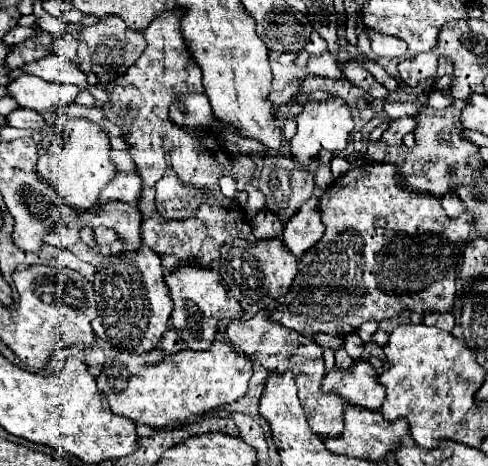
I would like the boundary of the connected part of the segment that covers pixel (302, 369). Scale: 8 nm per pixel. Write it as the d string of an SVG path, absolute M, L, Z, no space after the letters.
M259 312L255 318L247 322L231 322L227 326L227 336L231 344L243 352L245 356L255 356L267 372L283 374L291 370L295 374L295 384L299 388L299 400L305 408L307 422L311 430L321 438L339 438L343 432L343 404L339 400L333 400L333 396L325 396L321 392L321 382L325 378L325 366L323 366L323 350L315 344L315 340L305 340L299 332L281 328L275 322L269 322L265 312Z

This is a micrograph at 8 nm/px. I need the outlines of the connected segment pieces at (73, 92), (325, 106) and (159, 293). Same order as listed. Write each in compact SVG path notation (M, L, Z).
M27 74L13 80L7 90L9 96L13 96L23 108L37 110L49 124L56 120L56 115L49 112L51 106L69 104L79 96L79 88L75 84L53 84Z
M329 98L329 100L311 100L303 106L303 112L297 116L297 134L289 142L291 156L299 162L301 168L307 168L311 160L319 158L321 150L329 150L331 154L341 154L347 148L349 134L353 132L353 118L347 108L347 104L341 98Z
M147 248L137 254L107 258L101 266L97 266L93 288L99 308L99 314L93 320L97 338L109 342L117 350L135 354L151 352L153 348L157 348L157 344L163 340L163 334L169 330L167 320L171 316L173 302L163 280L161 260L153 250Z

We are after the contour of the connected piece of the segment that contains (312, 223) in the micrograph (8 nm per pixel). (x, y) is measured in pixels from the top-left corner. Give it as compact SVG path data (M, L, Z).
M311 198L301 206L301 212L297 212L293 220L289 220L281 240L285 242L285 248L301 260L301 256L321 240L321 236L323 236L323 224L319 218L317 200Z

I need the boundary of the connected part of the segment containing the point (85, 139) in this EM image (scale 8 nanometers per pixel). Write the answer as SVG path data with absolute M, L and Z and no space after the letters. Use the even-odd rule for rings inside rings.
M73 118L65 126L65 146L59 154L43 154L37 160L39 180L53 186L59 194L63 206L75 210L91 210L101 188L115 176L115 166L109 158L109 138L101 132L97 124L91 124L87 118Z

